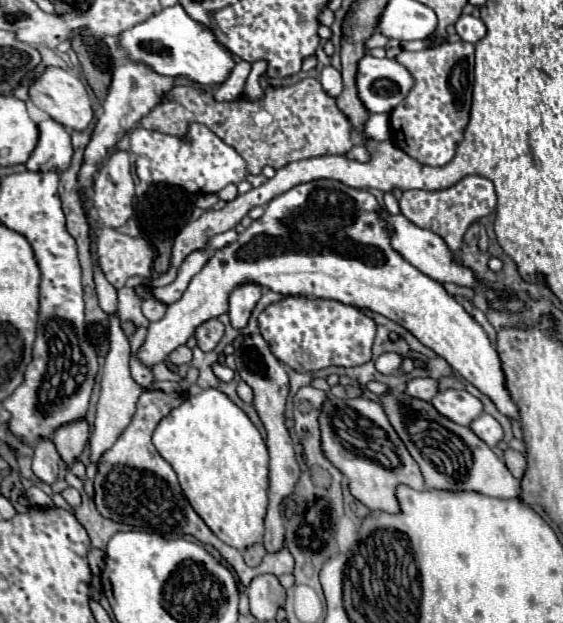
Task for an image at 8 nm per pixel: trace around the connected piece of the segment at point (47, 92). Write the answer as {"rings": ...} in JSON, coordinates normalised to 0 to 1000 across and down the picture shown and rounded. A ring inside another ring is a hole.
{"rings":[[[99,106],[78,109],[78,116],[71,122],[57,125],[50,151],[53,151],[53,161],[57,161],[57,167],[64,173],[78,177],[96,193],[103,193],[107,199],[114,199],[114,202],[121,202],[128,209],[149,209],[167,189],[163,167],[160,167],[153,141],[139,128],[139,122],[131,116],[124,116],[124,112],[110,112],[110,109],[99,109]]]}

